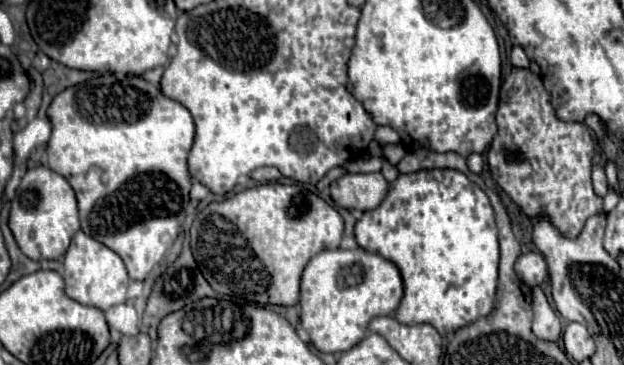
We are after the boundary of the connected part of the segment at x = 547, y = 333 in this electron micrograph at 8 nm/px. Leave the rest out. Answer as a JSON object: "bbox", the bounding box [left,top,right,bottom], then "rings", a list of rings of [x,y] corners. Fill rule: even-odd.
{"bbox":[533,287,561,341],"rings":[[[539,287],[533,289],[533,313],[533,333],[545,341],[557,341],[561,337],[561,323]]]}

